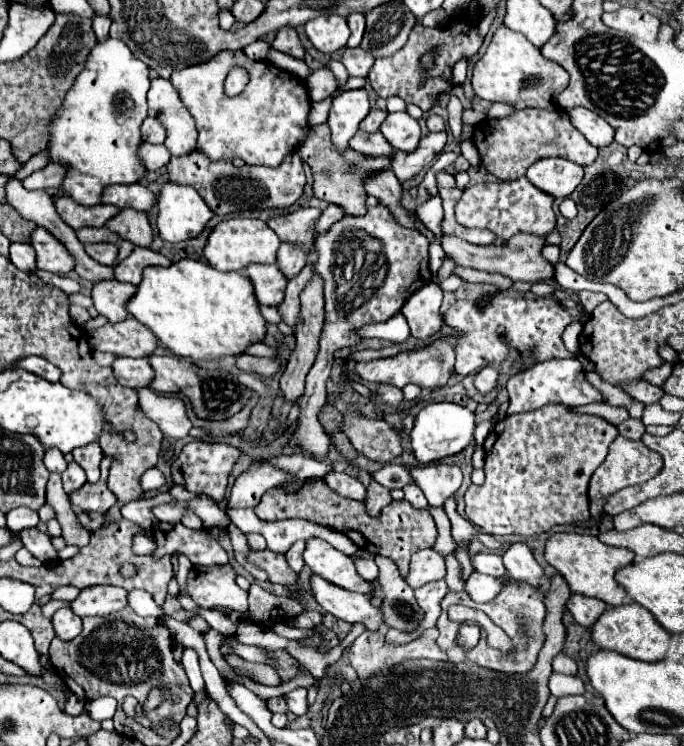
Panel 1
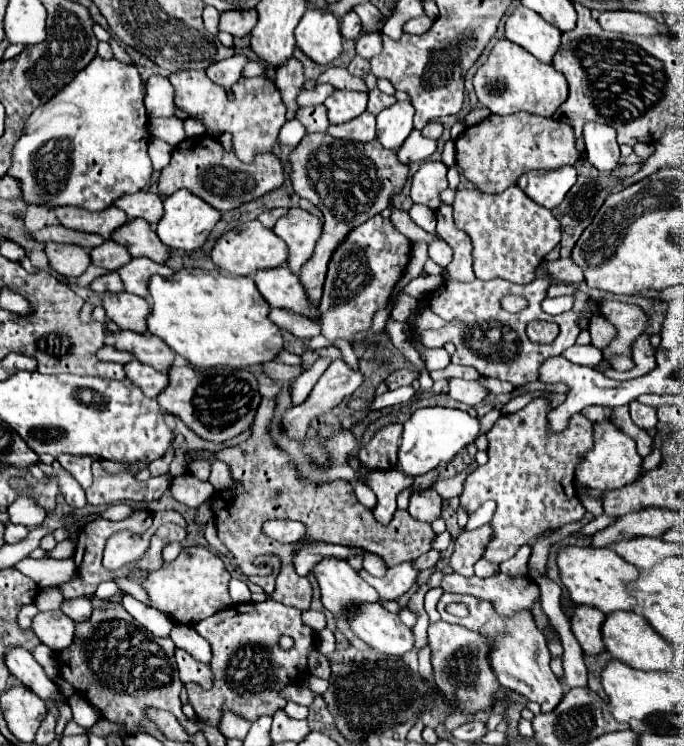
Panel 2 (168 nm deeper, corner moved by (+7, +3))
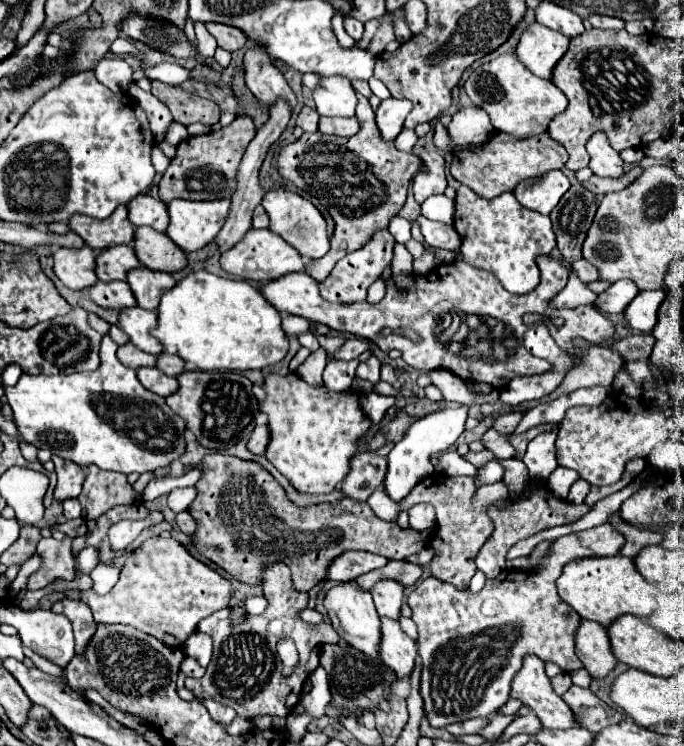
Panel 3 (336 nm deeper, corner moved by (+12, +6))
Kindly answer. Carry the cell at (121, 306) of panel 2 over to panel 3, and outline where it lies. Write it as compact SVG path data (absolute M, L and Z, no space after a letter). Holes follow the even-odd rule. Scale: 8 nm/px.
M130 307L120 311L120 327L130 337L130 343L134 343L138 349L160 355L164 347L156 341L156 337L150 335L150 331L156 327L156 313L150 313L140 307Z

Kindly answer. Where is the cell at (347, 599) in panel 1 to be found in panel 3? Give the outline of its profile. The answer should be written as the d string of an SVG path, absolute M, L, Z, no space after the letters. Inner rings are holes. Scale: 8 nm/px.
M382 619L382 643L380 643L382 661L396 673L396 677L410 675L416 667L416 643L402 633L398 621Z

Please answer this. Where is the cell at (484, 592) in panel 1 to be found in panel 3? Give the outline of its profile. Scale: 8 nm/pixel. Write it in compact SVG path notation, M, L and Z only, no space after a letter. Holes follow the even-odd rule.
M610 523L560 537L542 557L538 569L506 569L500 577L486 581L478 595L468 589L458 591L434 577L420 581L406 601L420 635L420 695L428 723L446 727L456 721L494 715L510 697L512 677L520 671L526 655L536 655L544 663L556 663L566 673L582 669L574 653L574 635L582 619L558 595L556 579L568 561L612 557L622 549L624 541Z

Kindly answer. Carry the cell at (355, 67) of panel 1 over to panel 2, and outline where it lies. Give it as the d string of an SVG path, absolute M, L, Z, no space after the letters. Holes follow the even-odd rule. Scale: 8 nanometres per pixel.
M363 34L357 42L355 42L355 52L357 56L365 58L365 60L371 60L373 56L377 56L381 52L381 36L377 34Z

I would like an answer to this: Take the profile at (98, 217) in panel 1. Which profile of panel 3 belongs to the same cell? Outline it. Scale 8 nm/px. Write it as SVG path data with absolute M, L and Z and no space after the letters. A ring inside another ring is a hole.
M126 205L116 207L116 211L104 221L74 215L70 219L70 229L78 233L84 239L84 243L94 251L104 251L114 245L130 245L134 241L134 227L128 219Z

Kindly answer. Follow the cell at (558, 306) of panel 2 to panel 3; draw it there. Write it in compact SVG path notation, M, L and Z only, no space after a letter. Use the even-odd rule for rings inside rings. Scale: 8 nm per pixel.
M570 267L568 269L568 283L562 289L562 293L556 295L554 307L578 307L578 305L592 305L596 301L596 293L588 289L586 283L582 283L576 277L576 271Z

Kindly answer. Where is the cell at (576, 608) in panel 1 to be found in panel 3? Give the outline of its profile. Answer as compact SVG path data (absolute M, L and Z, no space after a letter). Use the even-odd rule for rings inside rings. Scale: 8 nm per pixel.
M582 621L576 633L576 655L594 679L604 679L618 663L610 649L608 631L594 621Z

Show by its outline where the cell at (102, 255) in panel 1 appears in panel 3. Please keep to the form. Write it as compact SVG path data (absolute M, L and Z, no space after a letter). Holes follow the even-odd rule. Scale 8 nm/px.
M116 245L110 249L104 249L96 257L96 275L100 281L126 281L128 271L138 269L140 261L136 259L136 253L128 245Z

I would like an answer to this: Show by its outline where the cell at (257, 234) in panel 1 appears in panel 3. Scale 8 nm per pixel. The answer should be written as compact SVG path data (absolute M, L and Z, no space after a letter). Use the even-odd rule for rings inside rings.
M250 229L250 233L244 235L242 241L238 241L232 249L228 249L220 257L220 265L226 273L240 277L244 281L256 281L256 283L268 283L282 275L294 273L302 269L302 259L294 247L290 247L286 241L280 239L280 235L268 231L268 229Z

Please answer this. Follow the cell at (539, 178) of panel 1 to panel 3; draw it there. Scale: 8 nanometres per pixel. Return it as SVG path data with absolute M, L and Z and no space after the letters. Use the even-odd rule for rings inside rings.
M548 171L546 175L540 177L538 183L530 187L520 183L514 195L522 203L522 207L548 215L558 205L558 201L568 191L568 187L570 187L570 181L562 171Z

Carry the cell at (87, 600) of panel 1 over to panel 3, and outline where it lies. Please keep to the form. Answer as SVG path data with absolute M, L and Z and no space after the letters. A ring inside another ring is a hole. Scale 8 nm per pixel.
M64 597L52 605L52 611L62 613L70 619L70 623L74 627L76 653L84 653L84 649L88 647L88 641L92 639L92 633L96 631L96 623L92 619L92 611L88 609L88 605L84 605L82 601Z

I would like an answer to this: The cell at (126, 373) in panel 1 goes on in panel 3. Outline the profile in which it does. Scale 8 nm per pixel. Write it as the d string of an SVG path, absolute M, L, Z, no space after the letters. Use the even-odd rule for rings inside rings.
M144 367L144 369L138 369L136 373L138 373L140 383L142 383L148 391L152 391L152 393L156 393L156 395L160 395L160 397L168 397L168 395L172 395L172 393L180 387L176 377L168 377L168 375L164 375L164 373L162 373L160 369L156 369L156 367Z

